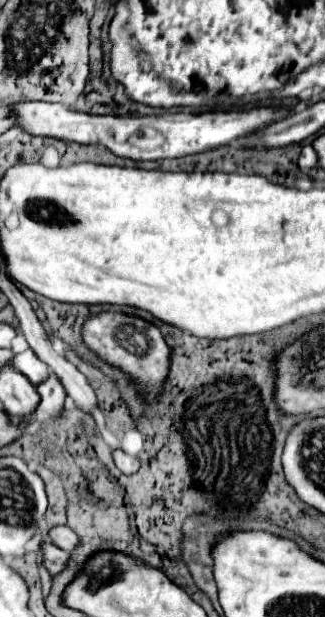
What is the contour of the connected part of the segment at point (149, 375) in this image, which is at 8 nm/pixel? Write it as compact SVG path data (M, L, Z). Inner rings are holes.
M101 313L101 315L91 315L85 321L83 339L101 359L121 367L123 371L139 379L141 385L149 391L149 397L157 397L161 393L165 375L169 373L169 347L157 327L131 315Z

